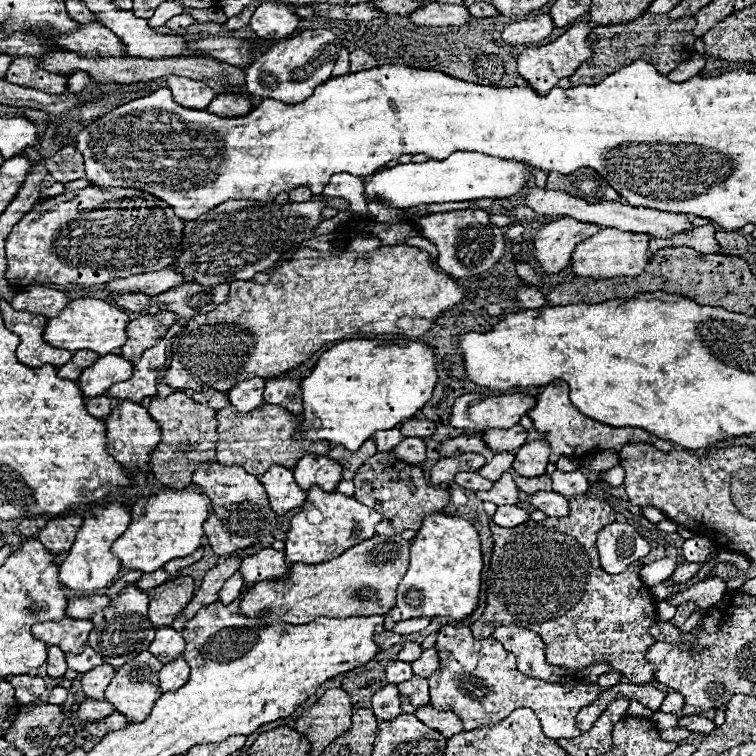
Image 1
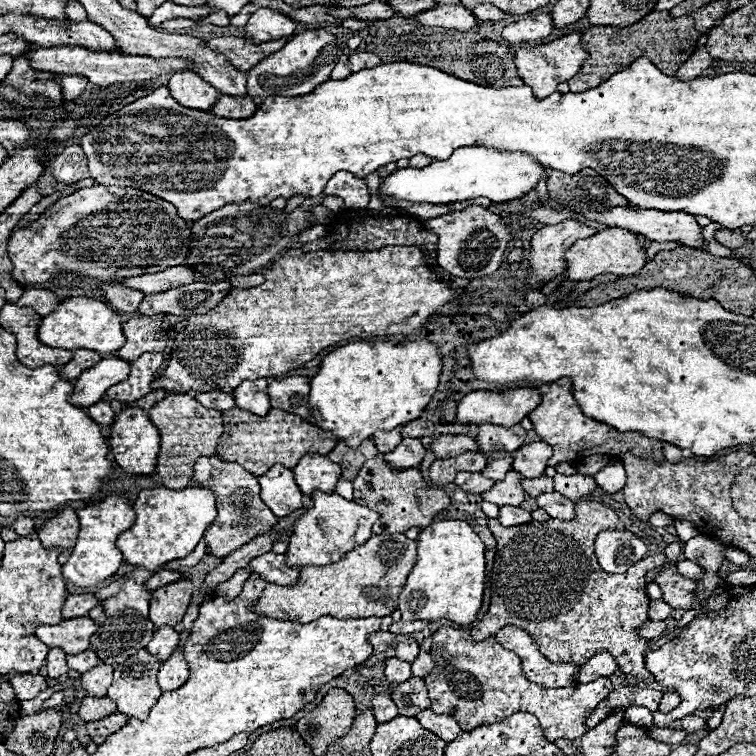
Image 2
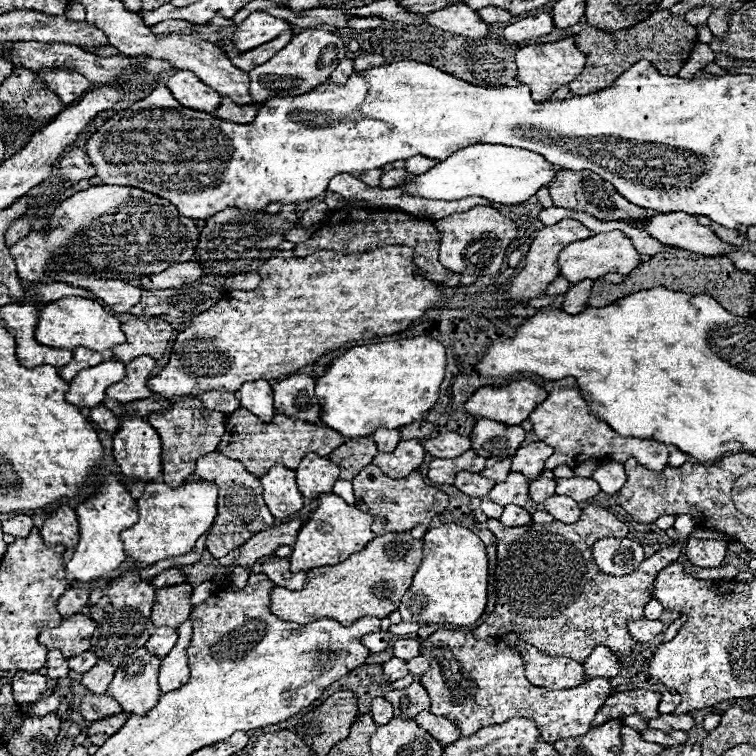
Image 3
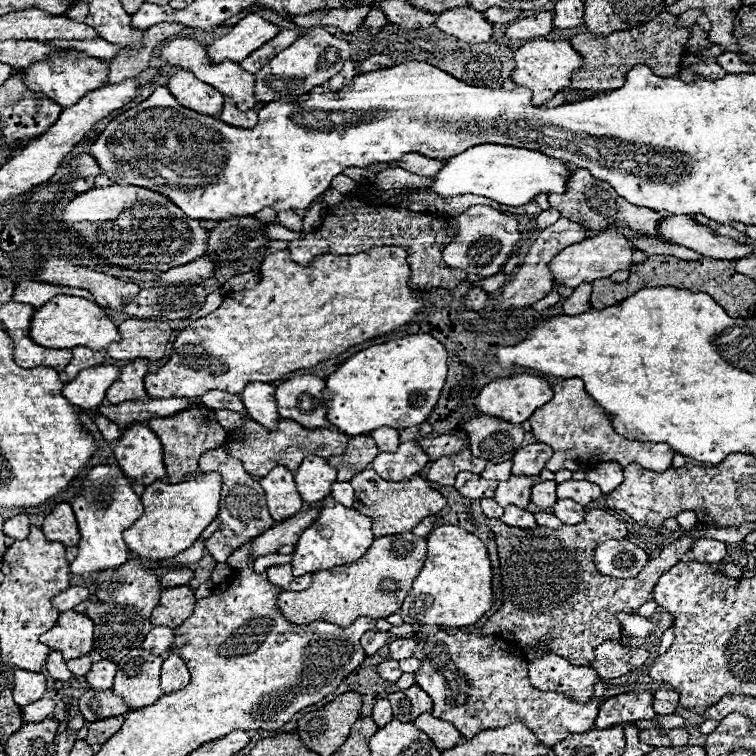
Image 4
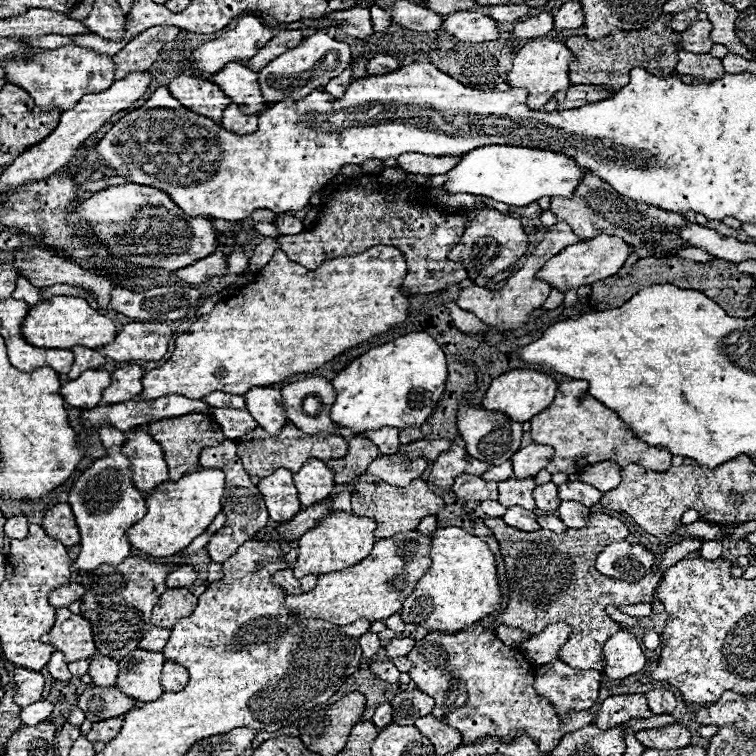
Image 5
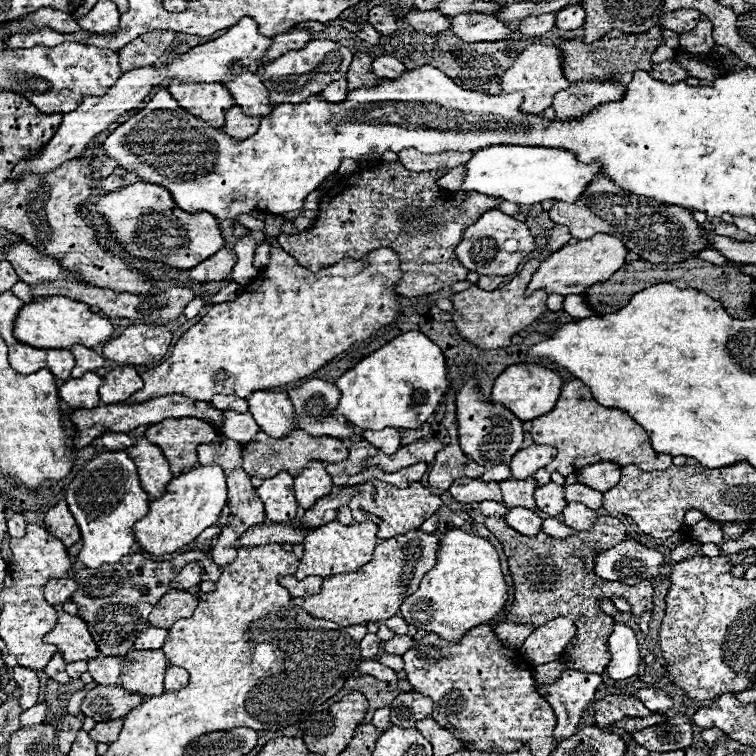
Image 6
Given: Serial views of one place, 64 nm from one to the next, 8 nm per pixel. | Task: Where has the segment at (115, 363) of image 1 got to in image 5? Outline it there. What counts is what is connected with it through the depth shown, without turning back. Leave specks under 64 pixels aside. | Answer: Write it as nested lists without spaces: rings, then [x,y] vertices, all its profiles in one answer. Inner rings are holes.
[[[90,370],[82,372],[78,380],[70,380],[60,388],[60,396],[76,408],[90,410],[100,404],[102,390],[110,384],[110,372],[104,370]]]

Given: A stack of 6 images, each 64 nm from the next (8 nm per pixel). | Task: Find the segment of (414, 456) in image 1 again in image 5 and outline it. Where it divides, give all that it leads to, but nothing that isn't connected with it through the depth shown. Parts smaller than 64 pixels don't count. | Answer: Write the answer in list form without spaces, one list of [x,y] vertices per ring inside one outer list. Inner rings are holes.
[[[392,454],[392,456],[380,456],[376,458],[366,472],[370,472],[372,476],[378,476],[380,480],[386,480],[388,484],[402,484],[402,488],[406,484],[410,484],[410,480],[416,480],[422,476],[422,472],[426,470],[428,460],[412,460],[412,462],[404,462],[402,454]]]

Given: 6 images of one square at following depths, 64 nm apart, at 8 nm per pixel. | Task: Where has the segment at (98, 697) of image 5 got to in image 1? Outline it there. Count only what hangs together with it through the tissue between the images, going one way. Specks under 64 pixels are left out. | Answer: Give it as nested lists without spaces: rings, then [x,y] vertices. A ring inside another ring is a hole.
[[[84,700],[78,708],[78,718],[84,722],[100,720],[102,716],[110,716],[110,712],[114,712],[114,706],[108,700]]]

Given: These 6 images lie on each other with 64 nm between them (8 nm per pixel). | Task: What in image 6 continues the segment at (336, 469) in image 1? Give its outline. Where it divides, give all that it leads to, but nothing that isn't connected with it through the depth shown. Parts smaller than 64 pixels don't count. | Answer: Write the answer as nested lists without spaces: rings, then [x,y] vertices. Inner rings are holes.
[[[308,462],[304,472],[294,478],[294,496],[296,502],[306,510],[314,506],[314,500],[320,500],[322,496],[330,494],[332,490],[332,478],[328,476],[322,462]]]

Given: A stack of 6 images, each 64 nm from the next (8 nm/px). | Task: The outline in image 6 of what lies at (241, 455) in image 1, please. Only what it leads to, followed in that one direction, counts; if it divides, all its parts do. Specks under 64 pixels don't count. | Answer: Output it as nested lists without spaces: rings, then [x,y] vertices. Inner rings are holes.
[[[294,430],[290,436],[286,436],[284,440],[274,440],[270,438],[268,434],[264,432],[258,432],[258,438],[256,442],[248,444],[248,446],[242,446],[242,458],[244,458],[244,470],[250,474],[250,476],[258,476],[262,480],[270,478],[270,476],[276,476],[278,472],[286,470],[290,472],[292,476],[298,476],[306,464],[310,460],[320,460],[324,464],[334,464],[338,460],[346,460],[348,456],[348,444],[342,442],[342,440],[332,440],[330,436],[310,436],[306,434],[304,430]]]

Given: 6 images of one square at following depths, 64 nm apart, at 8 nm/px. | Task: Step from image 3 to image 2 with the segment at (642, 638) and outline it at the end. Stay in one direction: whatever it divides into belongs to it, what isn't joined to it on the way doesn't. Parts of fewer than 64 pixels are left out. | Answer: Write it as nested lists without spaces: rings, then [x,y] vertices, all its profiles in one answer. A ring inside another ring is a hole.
[[[648,620],[648,624],[644,624],[642,628],[636,630],[644,640],[654,640],[658,636],[664,634],[664,622],[654,622],[654,620]]]

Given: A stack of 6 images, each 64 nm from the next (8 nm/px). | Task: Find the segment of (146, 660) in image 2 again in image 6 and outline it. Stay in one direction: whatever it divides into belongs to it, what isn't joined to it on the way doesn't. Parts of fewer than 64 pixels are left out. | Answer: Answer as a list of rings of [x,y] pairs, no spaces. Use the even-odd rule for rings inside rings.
[[[134,650],[124,656],[120,686],[146,698],[164,692],[164,672],[170,660],[160,650]]]

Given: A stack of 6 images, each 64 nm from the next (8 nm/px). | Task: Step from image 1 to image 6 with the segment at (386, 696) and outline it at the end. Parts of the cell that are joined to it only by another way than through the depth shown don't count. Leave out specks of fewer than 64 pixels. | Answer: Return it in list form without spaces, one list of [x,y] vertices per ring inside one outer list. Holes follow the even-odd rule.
[[[380,708],[374,712],[372,724],[376,726],[378,732],[382,732],[382,728],[390,728],[390,708]]]

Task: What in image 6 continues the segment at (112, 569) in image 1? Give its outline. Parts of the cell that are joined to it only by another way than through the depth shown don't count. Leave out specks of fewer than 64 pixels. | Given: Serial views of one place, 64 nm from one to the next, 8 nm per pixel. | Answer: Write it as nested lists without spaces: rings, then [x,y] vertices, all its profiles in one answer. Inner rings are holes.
[[[104,452],[78,472],[68,484],[66,502],[74,514],[84,548],[78,558],[86,568],[100,568],[102,564],[116,564],[122,556],[130,554],[134,546],[134,524],[148,514],[150,496],[142,490],[134,460],[126,452]]]

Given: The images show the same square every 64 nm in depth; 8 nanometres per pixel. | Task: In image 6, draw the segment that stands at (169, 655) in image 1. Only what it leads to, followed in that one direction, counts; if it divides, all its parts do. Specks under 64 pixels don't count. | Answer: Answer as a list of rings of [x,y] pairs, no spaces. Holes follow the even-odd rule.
[[[146,628],[134,642],[134,650],[158,650],[162,648],[164,644],[164,638],[166,638],[168,630],[162,630],[162,628]]]

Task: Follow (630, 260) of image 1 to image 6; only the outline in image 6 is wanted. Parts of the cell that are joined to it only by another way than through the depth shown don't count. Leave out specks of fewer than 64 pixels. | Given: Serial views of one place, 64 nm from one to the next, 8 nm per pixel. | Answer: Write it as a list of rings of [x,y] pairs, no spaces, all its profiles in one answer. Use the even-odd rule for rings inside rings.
[[[596,234],[590,240],[582,240],[578,244],[566,244],[564,248],[542,260],[540,268],[534,272],[526,288],[526,294],[530,296],[530,292],[536,290],[544,290],[546,294],[562,294],[562,296],[584,294],[592,284],[608,280],[618,268],[622,268],[626,262],[626,254],[628,250],[624,248],[624,244],[610,234]]]

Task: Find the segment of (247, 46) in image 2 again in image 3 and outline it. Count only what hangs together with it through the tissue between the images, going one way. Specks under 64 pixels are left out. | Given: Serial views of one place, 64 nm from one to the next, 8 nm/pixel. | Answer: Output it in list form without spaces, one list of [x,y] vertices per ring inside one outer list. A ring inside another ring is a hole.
[[[286,30],[286,32],[282,32],[282,36],[270,40],[270,42],[266,42],[266,44],[254,48],[254,50],[248,50],[248,52],[244,52],[242,56],[240,56],[238,52],[234,52],[234,48],[230,48],[230,46],[226,46],[226,54],[228,54],[228,58],[234,62],[236,68],[240,68],[240,70],[244,70],[244,72],[250,72],[250,70],[254,70],[258,64],[270,60],[270,56],[274,56],[276,52],[280,52],[286,44],[290,44],[292,38],[294,38],[294,32],[292,32],[292,30]]]

